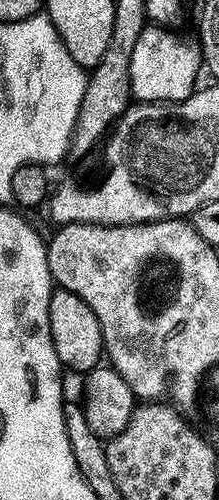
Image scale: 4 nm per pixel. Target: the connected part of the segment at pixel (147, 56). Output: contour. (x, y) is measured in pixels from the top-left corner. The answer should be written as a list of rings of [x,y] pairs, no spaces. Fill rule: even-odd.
[[[148,24],[137,38],[129,62],[129,80],[131,97],[138,103],[180,102],[196,89],[195,82],[203,68],[202,49],[194,41],[191,43],[171,31],[160,25]]]

